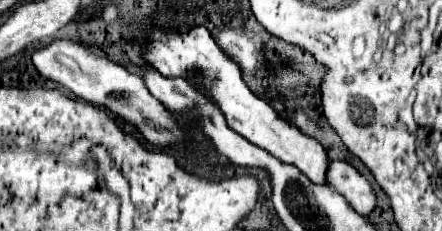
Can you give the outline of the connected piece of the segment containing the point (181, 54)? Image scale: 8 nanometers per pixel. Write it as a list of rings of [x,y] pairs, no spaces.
[[[196,27],[192,33],[174,33],[174,31],[160,31],[154,29],[148,35],[150,43],[144,51],[144,57],[156,71],[160,71],[164,77],[184,77],[186,81],[192,81],[200,85],[220,107],[224,113],[228,127],[246,137],[250,143],[258,145],[260,149],[268,151],[282,163],[298,167],[304,175],[308,175],[310,181],[314,183],[324,183],[326,179],[326,169],[328,169],[328,157],[324,147],[300,133],[294,125],[286,123],[284,119],[278,117],[278,113],[262,99],[258,99],[242,81],[240,69],[236,63],[232,63],[214,43],[210,31],[206,27]]]

